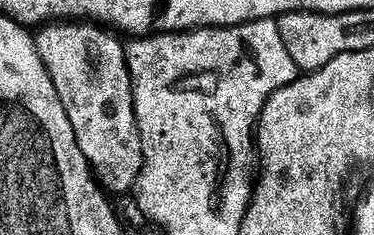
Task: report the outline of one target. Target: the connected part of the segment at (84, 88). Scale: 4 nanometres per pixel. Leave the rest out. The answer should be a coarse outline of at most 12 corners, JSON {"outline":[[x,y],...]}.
{"outline":[[46,22],[38,52],[110,194],[142,169],[126,49]]}

